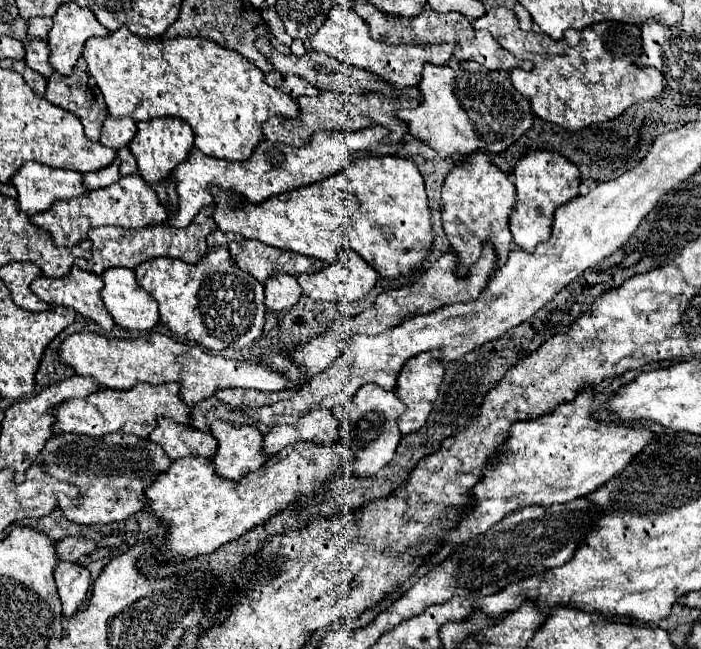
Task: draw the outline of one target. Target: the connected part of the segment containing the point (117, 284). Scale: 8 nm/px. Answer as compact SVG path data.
M108 269L102 281L102 299L116 325L126 331L148 331L158 323L158 303L136 283L132 269Z

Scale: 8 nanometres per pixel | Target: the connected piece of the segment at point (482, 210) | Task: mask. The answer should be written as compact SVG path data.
M484 153L468 155L460 165L456 165L442 185L442 225L450 241L452 251L460 259L456 265L456 275L466 277L470 265L480 259L480 251L488 243L496 243L496 257L506 261L510 253L512 233L510 233L510 211L514 211L516 189L512 177L500 171Z

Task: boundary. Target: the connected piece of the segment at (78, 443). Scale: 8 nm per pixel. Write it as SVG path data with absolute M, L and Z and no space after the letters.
M56 433L38 459L52 477L80 487L80 495L70 499L70 503L60 503L60 509L68 521L82 525L114 523L138 513L144 507L144 489L172 465L162 455L162 447L126 433L112 433L102 441L74 433Z

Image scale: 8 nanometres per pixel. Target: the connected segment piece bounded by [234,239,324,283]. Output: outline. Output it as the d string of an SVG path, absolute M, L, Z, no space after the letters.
M246 239L240 243L240 251L234 255L238 267L242 271L256 277L260 283L266 283L274 273L288 273L288 275L302 275L302 273L318 273L322 269L322 261L304 257L300 253L282 251L276 247L268 247L260 241Z

